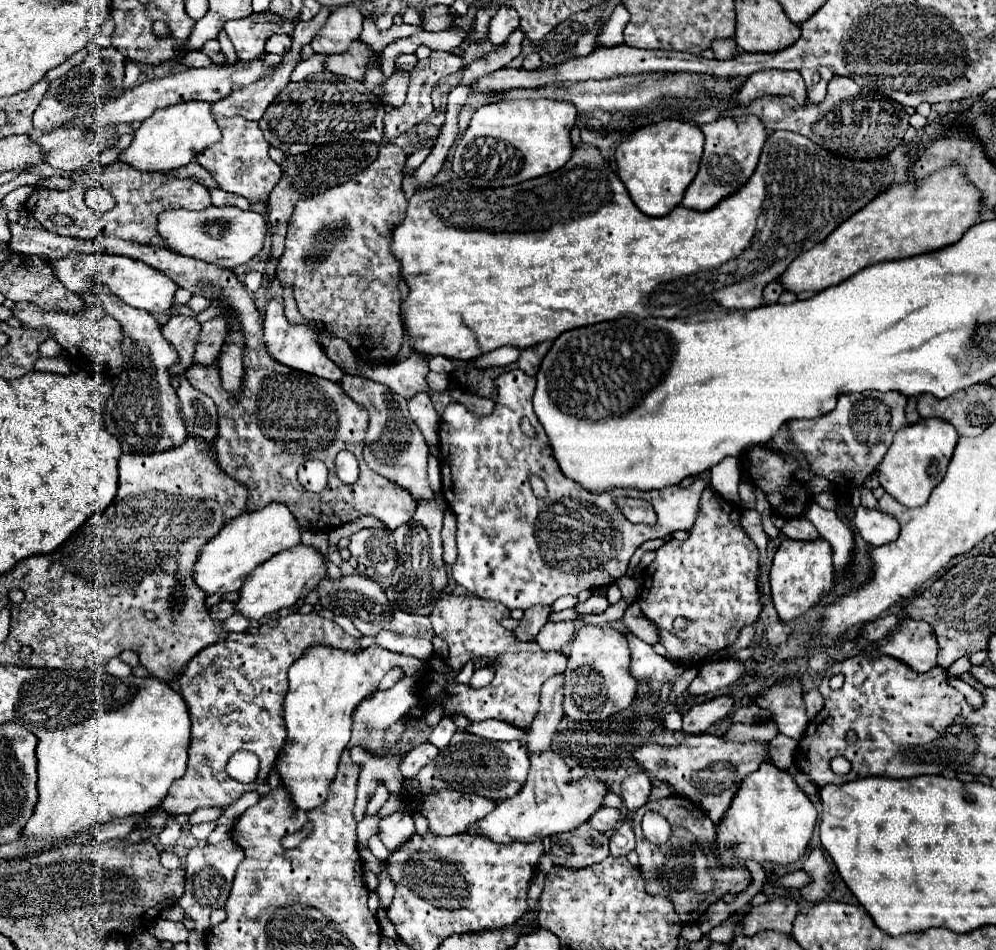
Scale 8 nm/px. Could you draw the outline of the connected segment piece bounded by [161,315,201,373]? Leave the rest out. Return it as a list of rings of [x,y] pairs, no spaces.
[[[173,315],[163,327],[163,337],[175,347],[179,355],[177,363],[177,373],[185,373],[185,369],[193,363],[195,355],[195,343],[197,343],[197,333],[201,329],[201,323],[197,321],[195,315]]]

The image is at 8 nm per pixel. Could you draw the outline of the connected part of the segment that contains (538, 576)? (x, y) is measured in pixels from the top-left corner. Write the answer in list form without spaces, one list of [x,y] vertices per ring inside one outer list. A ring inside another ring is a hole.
[[[515,369],[515,371],[509,371],[509,373],[499,375],[499,377],[495,379],[495,387],[497,387],[497,391],[499,391],[499,399],[495,401],[495,409],[493,409],[491,415],[477,419],[477,417],[471,417],[471,413],[469,413],[461,403],[449,403],[449,405],[445,407],[443,417],[441,417],[441,423],[439,423],[439,449],[441,449],[439,461],[441,461],[443,497],[445,497],[447,505],[449,505],[449,509],[455,511],[455,517],[457,517],[457,549],[459,549],[459,555],[457,555],[457,561],[455,561],[455,565],[453,565],[453,579],[455,579],[461,587],[465,587],[469,593],[473,593],[473,595],[477,595],[477,597],[481,597],[481,599],[499,601],[499,603],[503,603],[507,609],[517,609],[517,607],[519,607],[519,609],[529,609],[529,607],[533,607],[533,605],[553,605],[553,603],[555,603],[559,597],[563,597],[563,595],[579,595],[581,591],[589,591],[589,589],[597,589],[597,587],[607,587],[607,585],[615,583],[619,577],[625,575],[625,571],[627,571],[627,567],[629,567],[629,561],[631,561],[635,549],[637,549],[641,543],[645,543],[645,541],[649,541],[649,539],[665,539],[665,537],[669,537],[669,535],[675,533],[675,531],[681,531],[681,529],[683,529],[683,531],[689,531],[689,529],[693,527],[693,521],[697,519],[697,511],[699,511],[699,503],[701,503],[701,493],[703,493],[703,491],[707,489],[707,485],[709,485],[707,479],[697,477],[689,487],[673,485],[673,487],[667,487],[665,493],[663,493],[663,489],[661,489],[661,491],[609,489],[609,491],[605,491],[605,493],[601,493],[601,495],[597,495],[597,493],[587,493],[581,485],[573,483],[571,479],[567,479],[567,477],[559,471],[559,467],[557,467],[557,463],[555,463],[555,459],[553,459],[553,455],[551,455],[551,447],[549,447],[547,435],[543,433],[543,427],[541,427],[541,423],[537,421],[537,417],[535,417],[535,413],[533,413],[533,407],[531,407],[531,397],[533,397],[533,391],[535,391],[535,377],[529,377],[529,375],[525,375],[525,373],[521,373],[521,371]],[[521,417],[529,417],[529,421],[531,421],[533,427],[537,429],[537,431],[535,431],[535,437],[523,435],[523,431],[521,431],[521,427],[519,427]],[[531,475],[537,475],[537,477],[541,477],[541,479],[545,481],[545,485],[547,485],[547,497],[545,497],[545,499],[539,499],[539,497],[533,495],[531,485],[529,485],[529,477],[531,477]],[[617,497],[639,497],[639,499],[649,501],[649,503],[655,507],[655,513],[657,513],[657,523],[655,523],[655,527],[649,527],[649,525],[633,525],[633,523],[629,523],[629,521],[623,517],[623,513],[619,511],[619,507],[615,505],[615,499],[617,499]]]

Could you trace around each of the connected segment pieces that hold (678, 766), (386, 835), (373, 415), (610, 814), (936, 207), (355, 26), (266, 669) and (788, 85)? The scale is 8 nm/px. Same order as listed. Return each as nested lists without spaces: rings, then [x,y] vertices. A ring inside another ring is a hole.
[[[711,733],[689,735],[677,747],[645,743],[643,747],[639,747],[633,753],[633,757],[649,773],[649,777],[657,777],[657,779],[673,785],[679,795],[683,795],[683,797],[691,799],[695,805],[699,805],[715,825],[719,825],[721,817],[727,813],[743,777],[757,771],[761,763],[771,761],[769,745],[765,741],[751,739],[751,741],[739,743],[739,741],[729,741],[725,737],[711,735]]]
[[[397,811],[397,813],[381,819],[381,823],[379,823],[379,837],[391,853],[393,853],[393,849],[399,849],[405,841],[409,841],[409,837],[413,837],[413,833],[415,833],[413,819],[405,811]]]
[[[345,375],[341,381],[341,387],[349,397],[365,405],[369,411],[369,427],[367,427],[365,449],[363,449],[363,457],[367,465],[379,475],[387,477],[389,481],[395,481],[401,487],[409,489],[415,499],[433,497],[435,493],[431,491],[427,483],[429,451],[427,451],[427,445],[419,427],[415,425],[415,421],[411,419],[407,411],[407,401],[401,395],[393,393],[391,389],[385,389],[385,385],[373,383],[369,379],[355,377],[355,375]]]
[[[601,807],[601,809],[597,809],[597,813],[593,813],[593,819],[589,819],[587,823],[589,823],[593,829],[601,831],[601,833],[609,833],[609,831],[615,827],[615,823],[621,821],[621,817],[623,817],[623,815],[621,815],[619,809]]]
[[[957,165],[945,167],[923,181],[909,181],[905,185],[893,183],[891,189],[875,197],[875,201],[849,217],[849,221],[841,223],[821,245],[795,257],[789,269],[779,277],[779,285],[783,291],[791,293],[819,293],[869,265],[915,257],[953,245],[979,221],[979,199],[979,191],[967,181]]]
[[[353,3],[335,7],[323,29],[313,37],[311,41],[313,51],[325,55],[343,53],[345,49],[349,49],[353,41],[359,39],[363,31],[363,19],[365,15]]]
[[[313,611],[307,615],[293,613],[287,617],[279,617],[275,627],[265,623],[259,627],[257,633],[229,633],[225,641],[205,647],[201,653],[197,653],[197,657],[193,657],[193,661],[189,661],[189,665],[179,677],[181,695],[187,701],[191,723],[193,723],[191,745],[189,745],[189,765],[187,765],[187,773],[171,785],[163,801],[163,809],[167,813],[191,815],[193,811],[201,807],[227,807],[233,801],[237,801],[243,793],[255,791],[257,785],[267,779],[269,769],[275,765],[281,745],[285,743],[285,721],[281,721],[281,701],[285,701],[285,689],[289,689],[285,673],[289,665],[297,657],[301,657],[301,653],[313,643],[327,643],[337,649],[359,649],[355,637],[347,635],[335,621],[329,621],[321,617],[317,611]],[[239,749],[253,751],[261,761],[259,775],[253,783],[239,783],[231,779],[225,771],[229,757]]]
[[[779,69],[757,71],[749,75],[747,81],[739,87],[737,101],[747,105],[749,101],[763,95],[791,95],[801,105],[807,101],[805,83],[799,71],[779,71]]]

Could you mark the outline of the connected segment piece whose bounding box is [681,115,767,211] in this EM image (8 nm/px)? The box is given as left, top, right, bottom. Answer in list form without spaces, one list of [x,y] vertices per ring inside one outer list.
[[[743,115],[743,117],[719,117],[717,121],[703,125],[701,131],[705,135],[705,151],[701,157],[701,167],[697,177],[687,187],[681,203],[689,209],[707,211],[715,207],[721,199],[725,199],[729,193],[735,193],[753,175],[761,147],[767,139],[767,129],[761,125],[757,117]]]

